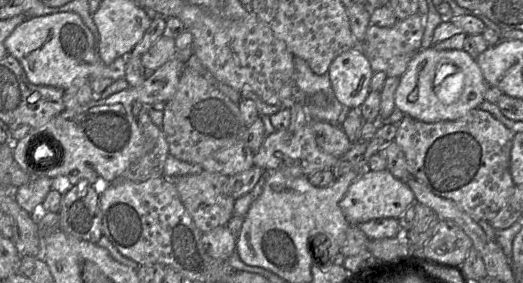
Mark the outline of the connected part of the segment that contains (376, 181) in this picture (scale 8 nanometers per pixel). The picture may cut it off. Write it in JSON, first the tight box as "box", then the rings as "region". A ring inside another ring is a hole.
{"box":[339,170,416,225],"region":[[[388,170],[366,171],[348,188],[339,206],[349,224],[359,225],[373,219],[399,218],[402,213],[416,202],[415,195],[409,186],[395,178]]]}

